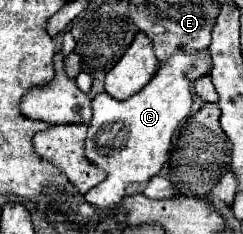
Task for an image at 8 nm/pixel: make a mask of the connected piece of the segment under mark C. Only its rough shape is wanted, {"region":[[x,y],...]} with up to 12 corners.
{"region":[[178,48],[128,100],[92,98],[84,154],[114,208],[168,160],[196,60]]}

